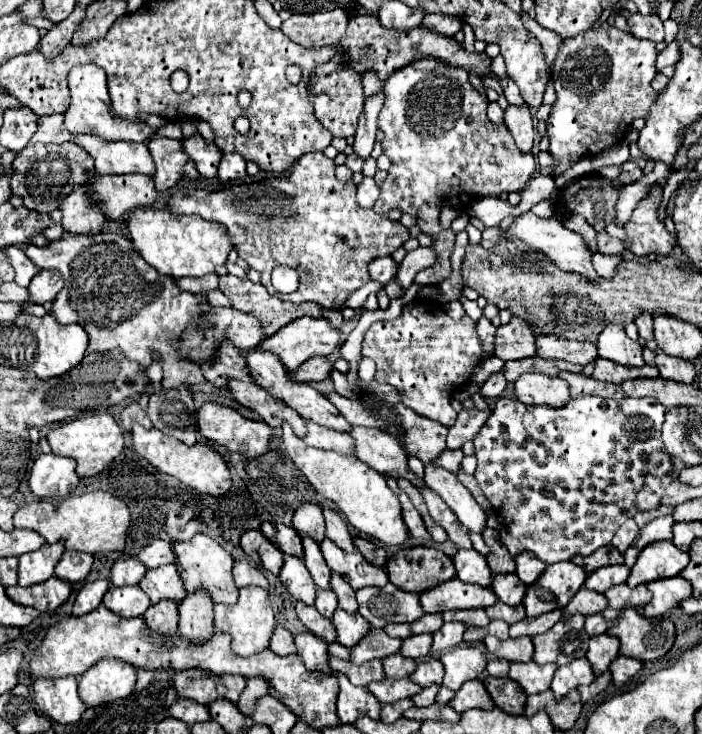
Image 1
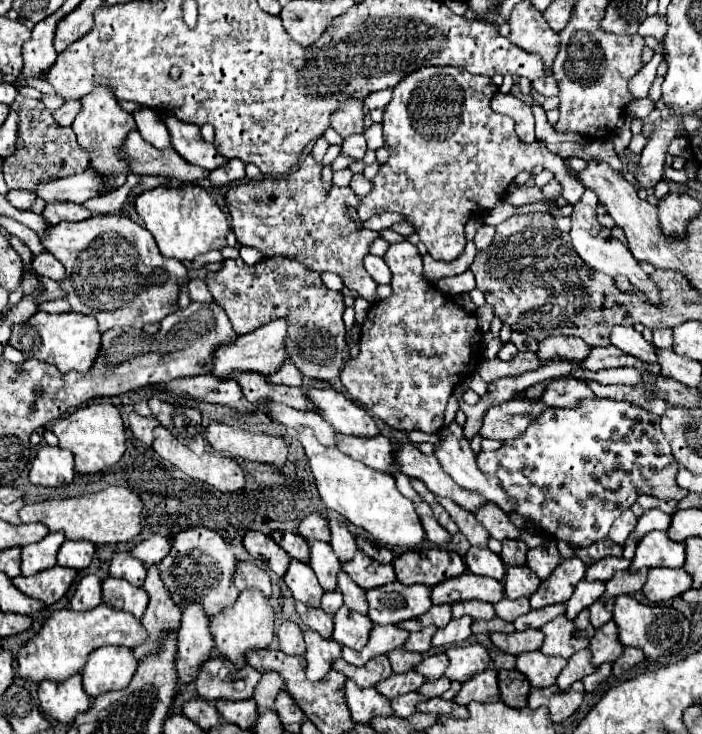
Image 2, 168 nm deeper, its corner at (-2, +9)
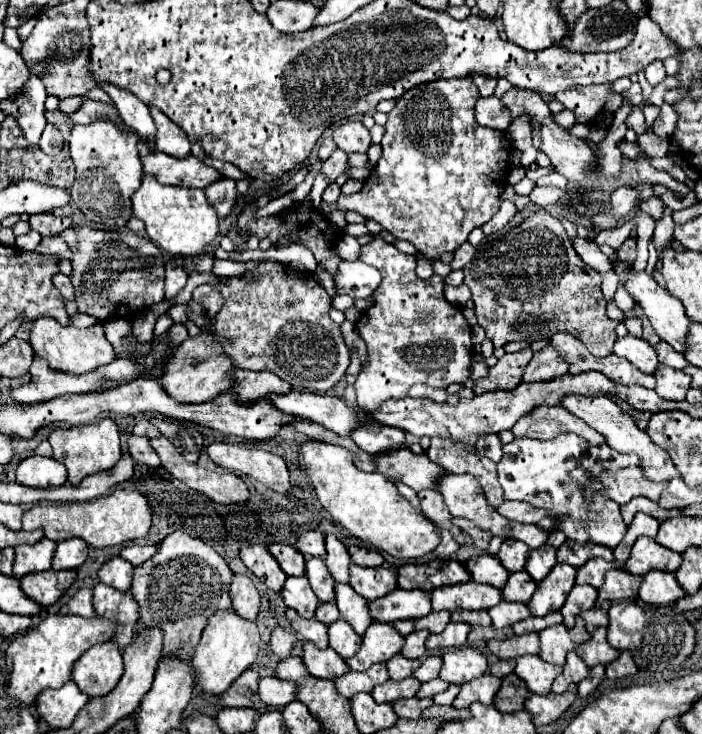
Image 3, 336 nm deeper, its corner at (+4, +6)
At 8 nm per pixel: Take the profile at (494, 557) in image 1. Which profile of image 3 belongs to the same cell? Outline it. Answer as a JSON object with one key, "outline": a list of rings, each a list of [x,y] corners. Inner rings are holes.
{"outline":[[[504,539],[502,547],[498,551],[498,559],[510,573],[514,573],[514,571],[524,569],[528,553],[530,553],[528,545],[524,545],[520,541],[514,541],[514,539]]]}

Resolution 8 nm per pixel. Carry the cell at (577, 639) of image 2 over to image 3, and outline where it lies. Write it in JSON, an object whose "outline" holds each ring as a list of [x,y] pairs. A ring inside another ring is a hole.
{"outline":[[[562,623],[546,627],[544,631],[540,631],[540,653],[538,655],[546,663],[564,665],[568,651],[574,651],[580,645],[580,641],[584,641],[584,639],[588,639],[588,637],[580,623],[578,623],[578,629],[574,629],[574,631],[566,629]],[[576,633],[582,633],[584,637],[576,637]]]}

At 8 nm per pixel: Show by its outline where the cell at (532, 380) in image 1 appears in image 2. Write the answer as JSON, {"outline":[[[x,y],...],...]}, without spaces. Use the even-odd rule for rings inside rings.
{"outline":[[[562,378],[562,380],[554,380],[546,388],[542,402],[550,406],[566,408],[566,406],[578,406],[578,402],[584,402],[586,398],[596,398],[586,382],[580,382],[576,378]]]}

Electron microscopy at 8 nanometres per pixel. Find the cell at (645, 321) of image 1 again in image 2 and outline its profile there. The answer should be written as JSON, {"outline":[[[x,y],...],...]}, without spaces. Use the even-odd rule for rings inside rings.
{"outline":[[[660,328],[660,330],[654,330],[654,346],[656,348],[672,348],[672,330],[670,328]]]}

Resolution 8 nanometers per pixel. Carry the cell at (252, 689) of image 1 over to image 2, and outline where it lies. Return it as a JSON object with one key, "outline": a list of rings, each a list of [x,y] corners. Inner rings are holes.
{"outline":[[[268,672],[268,674],[262,674],[258,686],[256,686],[256,692],[254,692],[254,700],[258,704],[260,710],[272,710],[274,706],[274,700],[278,696],[278,692],[286,690],[286,684],[282,682],[280,674],[274,674],[274,672]]]}

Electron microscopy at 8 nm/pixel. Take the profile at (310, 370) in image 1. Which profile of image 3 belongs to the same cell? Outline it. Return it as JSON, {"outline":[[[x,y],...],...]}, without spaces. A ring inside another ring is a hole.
{"outline":[[[238,371],[236,379],[240,381],[236,381],[232,391],[246,403],[262,399],[266,393],[288,393],[292,389],[288,381],[280,379],[272,371]]]}

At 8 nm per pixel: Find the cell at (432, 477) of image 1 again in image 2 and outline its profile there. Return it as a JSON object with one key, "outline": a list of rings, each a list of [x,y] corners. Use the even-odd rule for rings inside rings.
{"outline":[[[486,502],[486,506],[482,506],[480,510],[474,512],[474,516],[484,524],[484,528],[490,532],[492,538],[496,540],[506,540],[506,538],[512,538],[512,540],[520,540],[522,536],[522,528],[514,526],[508,518],[506,512],[502,512],[496,504],[492,502]]]}

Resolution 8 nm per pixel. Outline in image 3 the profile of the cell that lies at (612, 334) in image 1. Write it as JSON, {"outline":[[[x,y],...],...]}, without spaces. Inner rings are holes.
{"outline":[[[624,335],[624,337],[616,339],[614,355],[628,359],[642,373],[654,373],[656,365],[658,365],[658,357],[656,357],[654,347],[650,343],[646,343],[644,339],[638,339],[632,335]]]}

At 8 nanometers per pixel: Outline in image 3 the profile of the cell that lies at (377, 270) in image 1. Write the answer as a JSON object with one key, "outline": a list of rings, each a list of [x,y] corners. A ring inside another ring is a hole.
{"outline":[[[344,261],[334,281],[340,295],[350,295],[352,299],[366,299],[378,289],[382,275],[376,271],[376,267],[370,267],[364,261]]]}

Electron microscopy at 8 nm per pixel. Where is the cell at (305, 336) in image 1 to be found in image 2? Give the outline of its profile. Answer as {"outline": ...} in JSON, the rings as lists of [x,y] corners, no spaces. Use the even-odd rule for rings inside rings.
{"outline":[[[274,320],[274,322],[268,322],[266,326],[258,326],[258,330],[252,330],[250,334],[236,336],[236,340],[230,342],[228,346],[216,346],[214,368],[210,374],[220,380],[226,380],[230,378],[230,374],[242,372],[242,370],[254,370],[256,374],[262,374],[262,376],[274,374],[274,370],[278,370],[286,360],[286,344],[284,344],[286,330],[288,330],[286,320]]]}

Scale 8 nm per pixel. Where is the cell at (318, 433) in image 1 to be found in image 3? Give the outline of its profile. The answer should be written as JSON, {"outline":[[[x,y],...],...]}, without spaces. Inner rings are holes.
{"outline":[[[404,445],[372,455],[372,461],[376,473],[382,473],[390,481],[400,481],[414,491],[432,489],[434,473],[446,473],[444,469],[440,469],[440,465],[428,461],[426,455],[414,455]]]}

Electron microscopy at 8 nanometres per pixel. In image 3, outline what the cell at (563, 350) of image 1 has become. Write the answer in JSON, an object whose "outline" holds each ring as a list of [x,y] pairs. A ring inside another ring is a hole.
{"outline":[[[548,343],[544,349],[534,353],[522,375],[522,381],[550,381],[564,373],[568,373],[568,361],[562,357],[562,351],[558,347]]]}

